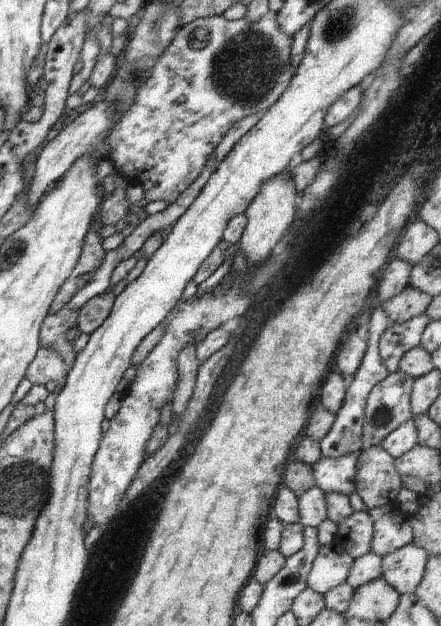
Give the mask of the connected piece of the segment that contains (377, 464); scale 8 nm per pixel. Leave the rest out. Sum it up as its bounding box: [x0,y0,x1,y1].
[354,445,403,510]

